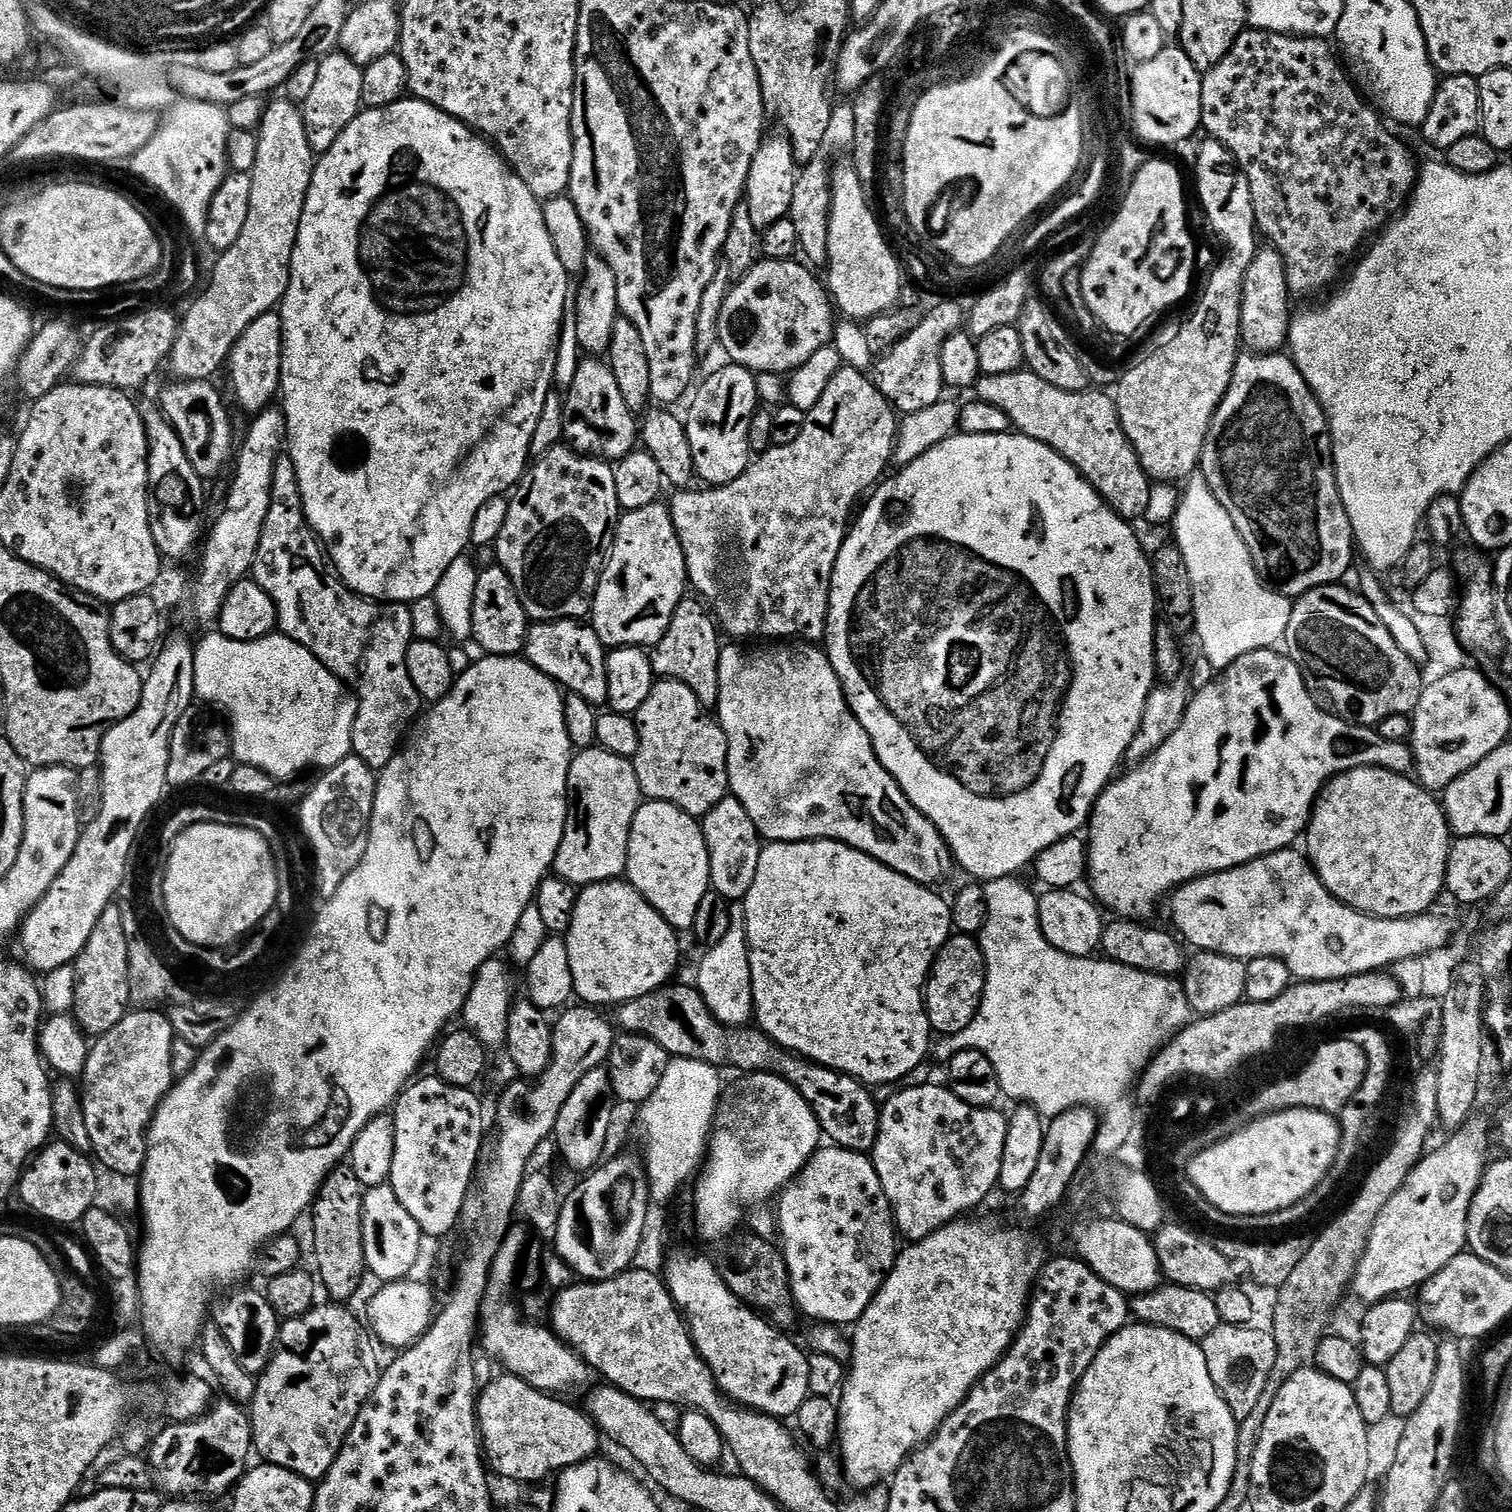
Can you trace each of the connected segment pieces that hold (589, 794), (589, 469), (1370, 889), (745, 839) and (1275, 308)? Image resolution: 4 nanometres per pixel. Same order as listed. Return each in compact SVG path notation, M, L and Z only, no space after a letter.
M591 747L572 757L568 771L570 823L554 865L555 875L577 886L618 880L627 873L632 823L642 803L635 763L605 748Z
M571 446L563 447L550 449L537 464L535 461L531 465L530 475L511 493L512 501L496 540L496 552L505 560L502 567L515 582L522 606L532 622L583 621L591 617L592 603L622 515L615 467L595 456L583 456Z
M1385 768L1342 772L1320 793L1306 829L1306 855L1324 885L1344 904L1379 920L1425 915L1431 909L1428 907L1446 892L1454 833L1441 801L1415 779L1408 779L1412 778Z
M726 798L703 817L702 827L712 863L711 887L728 902L743 901L758 874L758 858L762 847L762 837L756 831L754 822L740 803Z
M1261 247L1254 262L1250 262L1250 270L1244 279L1240 311L1240 339L1249 353L1276 354L1287 345L1288 325L1294 315L1293 309L1288 309L1288 300L1290 301L1290 293L1283 258L1276 248Z

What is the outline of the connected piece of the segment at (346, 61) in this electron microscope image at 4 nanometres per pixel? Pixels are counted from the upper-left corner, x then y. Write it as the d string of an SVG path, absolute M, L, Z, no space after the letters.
M341 52L330 53L320 60L317 82L302 105L306 134L313 153L328 152L342 130L346 130L346 126L350 126L353 118L362 111L364 73L361 65Z

